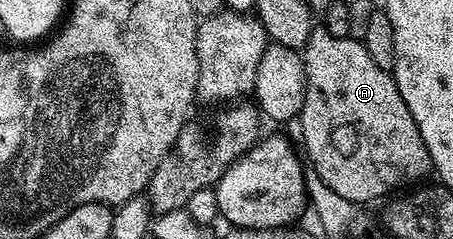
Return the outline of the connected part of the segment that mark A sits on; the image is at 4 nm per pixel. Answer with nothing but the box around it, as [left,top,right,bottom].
[298,26,431,204]

